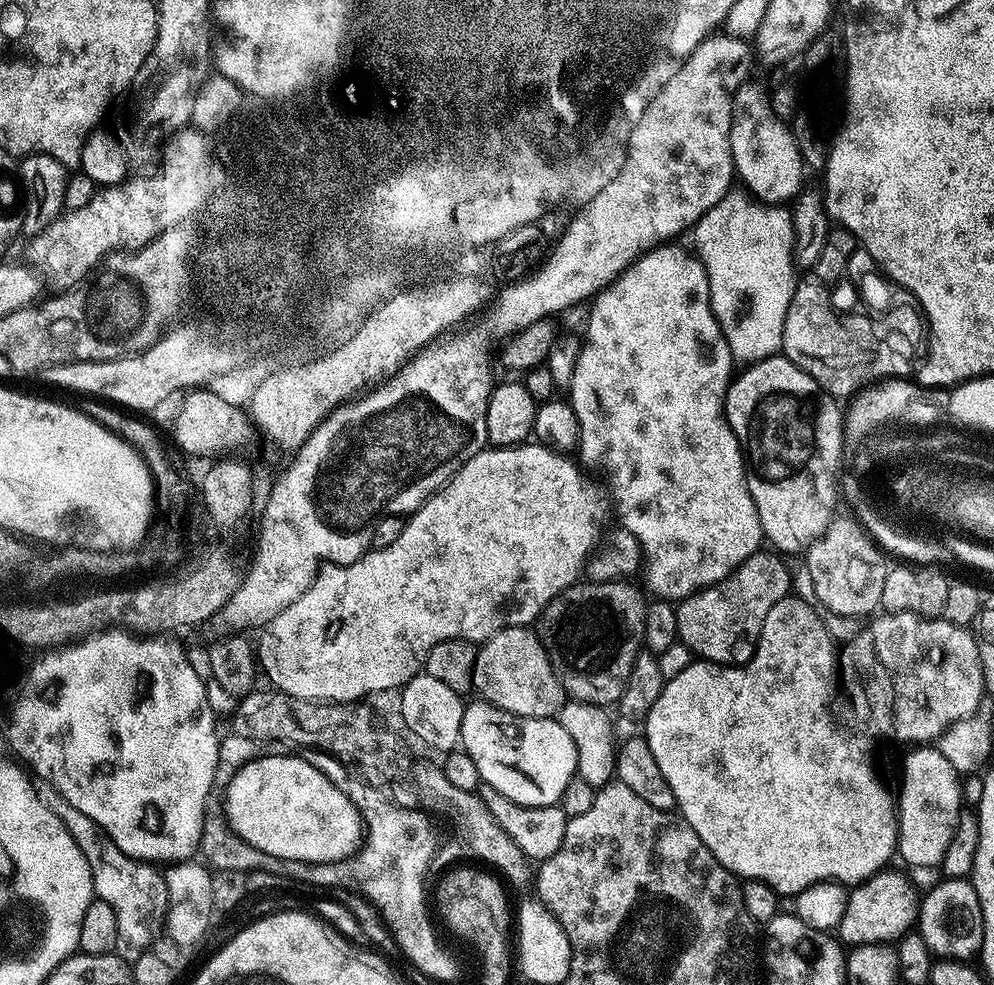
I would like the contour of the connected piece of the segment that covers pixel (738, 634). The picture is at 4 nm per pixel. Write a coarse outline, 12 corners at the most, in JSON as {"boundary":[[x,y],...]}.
{"boundary":[[767,551],[675,605],[679,643],[743,666],[792,576]]}

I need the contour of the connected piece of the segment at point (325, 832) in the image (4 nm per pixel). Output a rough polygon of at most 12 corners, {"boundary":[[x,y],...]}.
{"boundary":[[303,755],[227,781],[232,831],[307,864],[356,855],[356,804]]}

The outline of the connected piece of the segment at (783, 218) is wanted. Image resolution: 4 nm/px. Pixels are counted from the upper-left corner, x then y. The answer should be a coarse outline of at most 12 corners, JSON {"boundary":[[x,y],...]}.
{"boundary":[[729,190],[690,237],[733,361],[783,349],[787,207]]}

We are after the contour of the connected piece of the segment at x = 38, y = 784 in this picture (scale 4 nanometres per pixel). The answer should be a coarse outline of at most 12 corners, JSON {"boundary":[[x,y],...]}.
{"boundary":[[46,780],[40,800],[86,854],[92,890],[144,950],[168,915],[164,872],[127,856]]}

